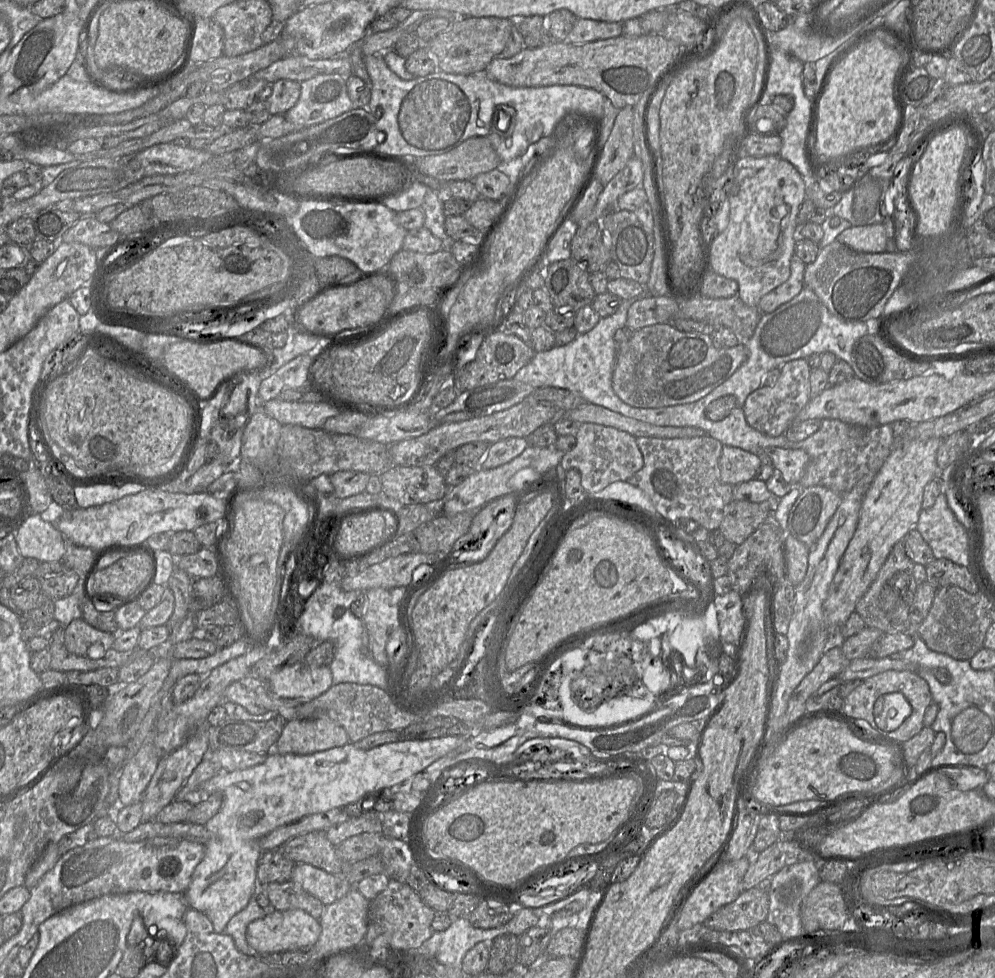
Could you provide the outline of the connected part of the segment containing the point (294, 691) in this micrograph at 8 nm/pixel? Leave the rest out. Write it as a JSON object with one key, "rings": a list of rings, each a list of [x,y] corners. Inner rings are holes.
{"rings":[[[305,662],[280,668],[268,684],[276,696],[285,699],[314,699],[333,685],[329,666],[308,666]]]}

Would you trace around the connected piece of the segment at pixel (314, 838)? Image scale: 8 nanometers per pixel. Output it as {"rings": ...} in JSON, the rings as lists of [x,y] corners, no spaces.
{"rings":[[[326,832],[297,836],[278,849],[294,863],[310,864],[334,875],[343,873],[345,864],[337,856],[337,849],[327,839]]]}

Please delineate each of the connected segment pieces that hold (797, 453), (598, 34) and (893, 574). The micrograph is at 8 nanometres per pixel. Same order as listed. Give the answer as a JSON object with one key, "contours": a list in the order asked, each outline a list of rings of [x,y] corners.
{"contours":[[[[767,448],[766,453],[774,469],[781,472],[784,480],[791,485],[799,485],[809,461],[808,454],[802,449]]],[[[578,18],[569,32],[566,42],[585,44],[598,40],[619,37],[623,34],[623,23],[605,22]]],[[[904,541],[897,542],[890,551],[885,563],[881,567],[877,578],[871,584],[867,592],[857,602],[855,611],[862,617],[867,627],[880,629],[884,634],[877,639],[870,647],[868,655],[865,657],[883,658],[891,654],[905,651],[914,645],[911,635],[906,634],[909,628],[909,610],[915,598],[917,581],[913,576],[914,562],[908,557],[904,546]]]]}

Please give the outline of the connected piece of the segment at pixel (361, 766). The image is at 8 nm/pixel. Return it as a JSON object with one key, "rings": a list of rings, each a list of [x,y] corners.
{"rings":[[[445,736],[429,740],[399,740],[369,750],[359,749],[354,743],[348,742],[344,746],[309,755],[270,752],[260,765],[215,775],[203,783],[200,790],[186,796],[186,801],[192,805],[207,800],[211,795],[221,795],[223,800],[219,812],[205,824],[211,832],[211,838],[205,845],[205,855],[195,868],[190,886],[185,892],[189,907],[205,914],[216,932],[224,933],[230,919],[247,906],[253,895],[257,895],[257,867],[262,855],[259,840],[263,836],[307,815],[342,808],[357,802],[368,793],[382,792],[401,784],[460,746],[465,738]]]}

